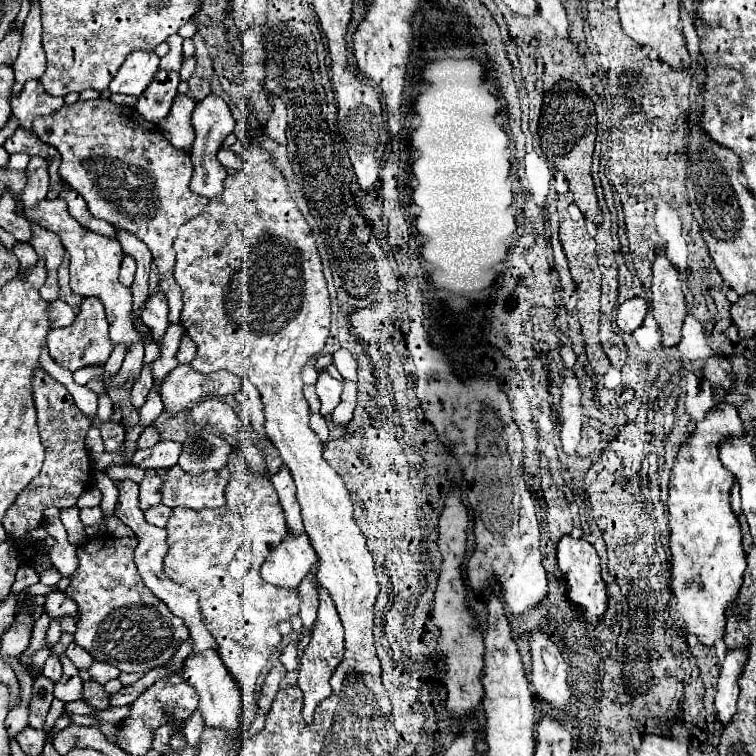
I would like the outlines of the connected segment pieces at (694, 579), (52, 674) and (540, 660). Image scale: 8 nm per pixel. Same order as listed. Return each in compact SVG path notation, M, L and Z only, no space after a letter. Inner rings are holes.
M721 406L721 408L713 408L707 412L707 416L703 420L699 420L695 424L695 432L685 440L685 444L679 446L679 456L671 468L671 482L669 482L669 502L667 502L667 508L669 508L669 528L671 528L671 578L669 578L669 590L671 590L671 598L669 598L669 616L671 616L671 622L673 622L673 630L681 636L695 636L699 640L701 646L705 648L713 648L717 640L723 640L725 636L725 624L727 624L727 618L725 618L725 610L727 606L737 598L739 594L739 588L743 584L743 572L745 572L745 566L747 566L747 560L745 560L745 552L743 552L743 546L741 546L741 526L739 526L739 520L735 518L733 510L731 510L731 504L729 504L729 490L733 486L733 476L731 472L727 472L723 466L721 466L721 460L719 460L719 440L723 436L739 436L741 430L741 418L737 414L737 410L733 406Z
M55 658L47 660L45 666L43 666L43 674L45 674L45 678L49 678L51 682L59 682L59 678L61 678L61 662L55 660Z
M537 630L529 638L531 646L531 682L537 696L547 700L553 708L567 708L571 690L567 684L567 664L555 642Z

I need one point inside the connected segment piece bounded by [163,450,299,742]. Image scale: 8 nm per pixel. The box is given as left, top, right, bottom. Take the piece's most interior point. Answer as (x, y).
(217, 553)

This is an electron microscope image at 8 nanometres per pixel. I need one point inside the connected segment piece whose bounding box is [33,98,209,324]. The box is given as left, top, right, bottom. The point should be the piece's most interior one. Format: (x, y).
(147, 193)

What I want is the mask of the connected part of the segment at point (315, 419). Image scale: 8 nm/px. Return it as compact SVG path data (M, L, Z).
M311 416L309 426L311 426L313 432L319 436L319 440L327 440L327 436L329 436L329 428L327 428L327 422L325 422L323 416Z

